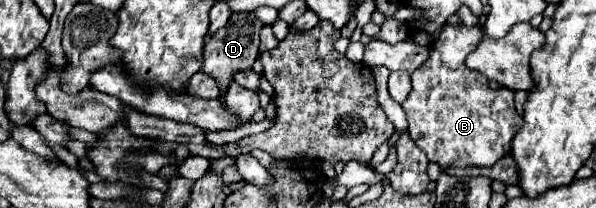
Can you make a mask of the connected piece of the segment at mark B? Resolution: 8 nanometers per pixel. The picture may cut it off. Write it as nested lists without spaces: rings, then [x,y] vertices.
[[[445,25],[429,47],[429,59],[413,71],[413,89],[403,103],[409,135],[429,161],[447,167],[489,167],[499,161],[523,125],[515,111],[511,89],[491,89],[489,81],[465,67],[465,57],[477,49],[483,31],[479,25]]]

